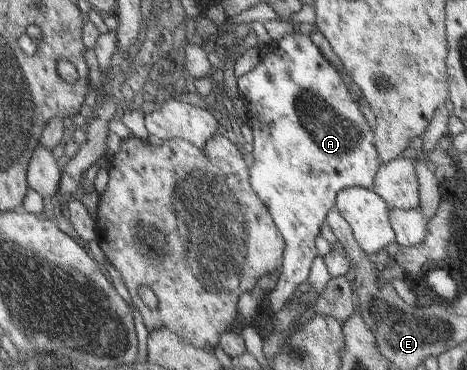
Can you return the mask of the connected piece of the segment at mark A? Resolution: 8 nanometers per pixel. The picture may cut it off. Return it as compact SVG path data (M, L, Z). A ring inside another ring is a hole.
M288 25L266 30L266 33L272 42L259 49L258 63L237 78L237 86L246 108L245 133L248 137L247 147L253 157L252 167L249 168L251 173L248 173L251 189L270 211L286 243L283 269L280 269L274 289L264 296L260 307L263 313L272 317L282 309L284 301L292 297L298 284L307 281L311 265L317 257L314 239L319 235L320 225L327 214L335 208L338 194L352 187L372 188L380 164L368 123L360 115L356 103L350 99L338 72L326 63L322 53L308 39L309 36L293 31Z

